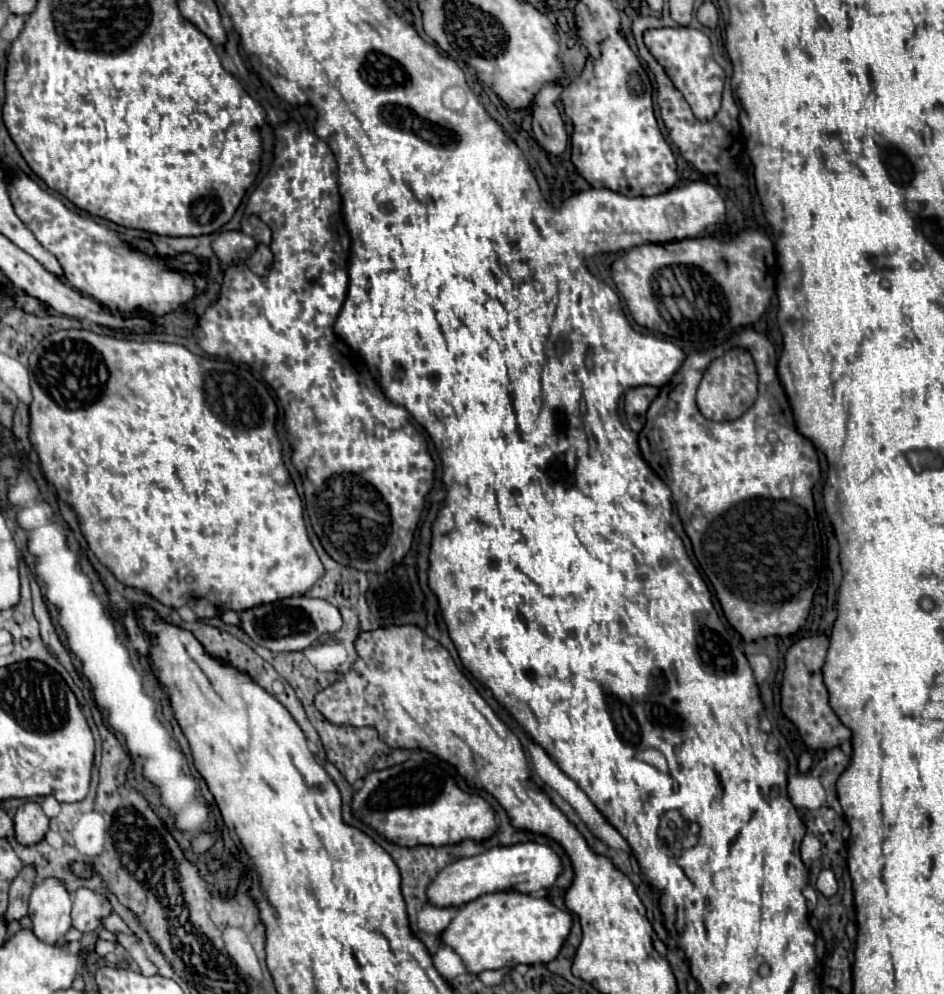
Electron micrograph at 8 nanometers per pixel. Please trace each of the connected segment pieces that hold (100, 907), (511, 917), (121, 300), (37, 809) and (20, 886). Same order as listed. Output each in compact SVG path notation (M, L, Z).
M79 888L73 898L73 926L81 932L95 930L105 916L111 914L111 904L105 896L99 892L93 892L89 888Z
M507 890L483 894L477 900L461 906L451 920L441 940L451 946L463 960L469 972L515 968L517 964L547 964L555 960L563 942L571 932L573 916L557 908L549 898L535 898L531 894Z
M27 176L9 180L9 196L15 214L35 234L39 244L59 258L65 280L83 294L99 300L103 306L119 312L147 312L163 316L193 298L193 278L183 272L165 268L159 258L135 252L117 232L93 222L87 216L71 212L59 198L53 198Z
M25 802L23 806L19 806L13 820L17 842L25 846L41 842L45 838L45 832L49 830L49 818L37 802Z
M23 866L23 870L15 876L15 880L11 882L11 890L9 890L9 908L5 914L5 920L19 920L23 916L27 916L27 908L29 908L29 894L35 886L35 866Z

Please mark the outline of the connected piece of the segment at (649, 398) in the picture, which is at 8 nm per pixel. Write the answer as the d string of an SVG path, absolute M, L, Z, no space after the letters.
M637 386L625 394L625 414L633 432L639 432L645 424L645 414L651 402L657 398L659 388L655 386Z

